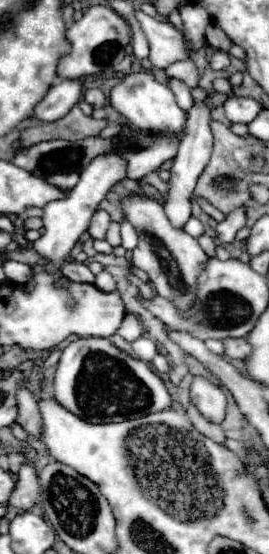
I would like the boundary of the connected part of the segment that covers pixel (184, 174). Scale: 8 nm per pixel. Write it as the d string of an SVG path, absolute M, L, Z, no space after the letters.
M212 92L212 94L206 96L204 102L194 102L194 106L188 110L186 130L182 134L182 140L180 140L180 146L178 146L178 154L176 154L174 166L170 170L172 172L172 178L168 182L170 184L170 192L168 192L168 200L164 204L166 216L176 228L184 228L184 224L190 218L190 198L192 198L196 180L202 174L202 170L206 168L206 164L210 160L210 154L212 154L212 132L210 132L210 126L208 126L210 124L210 112L216 106L222 106L226 100L228 100L226 94Z

